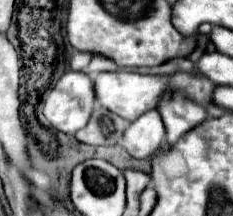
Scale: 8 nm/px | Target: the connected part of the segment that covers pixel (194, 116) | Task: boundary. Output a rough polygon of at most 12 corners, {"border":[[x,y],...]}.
{"border":[[183,95],[161,101],[169,147],[207,119],[205,107]]}

